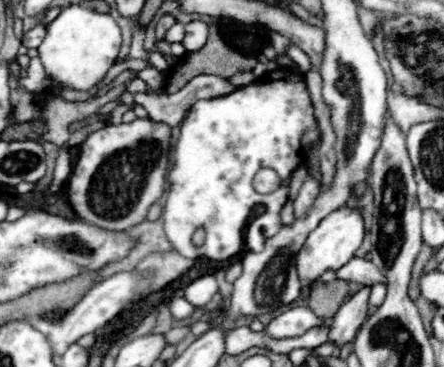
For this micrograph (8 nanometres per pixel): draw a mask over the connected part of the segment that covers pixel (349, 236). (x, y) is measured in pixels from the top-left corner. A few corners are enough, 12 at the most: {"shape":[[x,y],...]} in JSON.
{"shape":[[338,209],[296,253],[302,283],[338,271],[364,239],[358,209]]}

